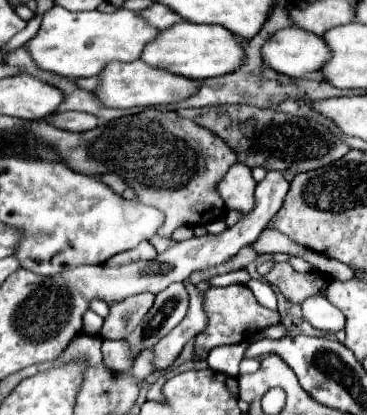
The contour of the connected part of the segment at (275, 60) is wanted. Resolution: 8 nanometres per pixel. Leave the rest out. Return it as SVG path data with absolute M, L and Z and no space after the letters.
M294 25L274 33L264 43L262 57L274 71L288 77L302 77L320 71L332 59L332 51L322 37Z

